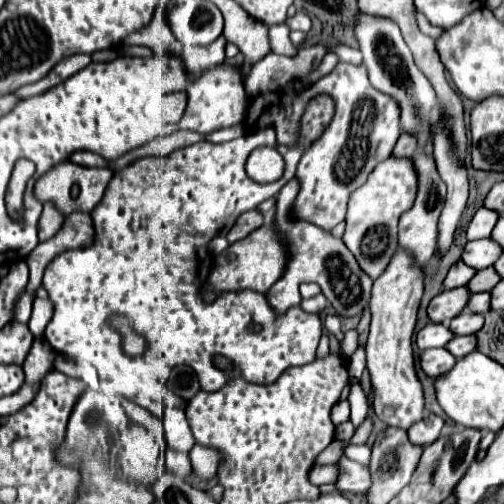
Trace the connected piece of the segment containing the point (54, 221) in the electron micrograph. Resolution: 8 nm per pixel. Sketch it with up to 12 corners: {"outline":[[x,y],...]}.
{"outline":[[43,205],[39,219],[39,241],[51,239],[65,217],[55,205]]}

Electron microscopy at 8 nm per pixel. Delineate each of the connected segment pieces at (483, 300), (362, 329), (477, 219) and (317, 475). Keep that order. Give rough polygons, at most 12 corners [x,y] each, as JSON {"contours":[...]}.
{"contours":[[[489,293],[471,295],[465,311],[487,313]],[[363,313],[357,333],[359,333],[359,347],[367,341],[371,313]],[[481,207],[467,225],[467,241],[491,235],[497,211]],[[337,463],[315,465],[309,473],[311,483],[335,481]]]}

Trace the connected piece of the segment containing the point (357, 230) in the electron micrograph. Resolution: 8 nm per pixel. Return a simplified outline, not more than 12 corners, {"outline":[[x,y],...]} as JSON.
{"outline":[[411,159],[381,161],[347,205],[343,243],[377,279],[417,193]]}

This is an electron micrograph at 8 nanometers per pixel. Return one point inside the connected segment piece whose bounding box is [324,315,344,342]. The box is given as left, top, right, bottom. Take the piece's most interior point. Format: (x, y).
(332, 322)

